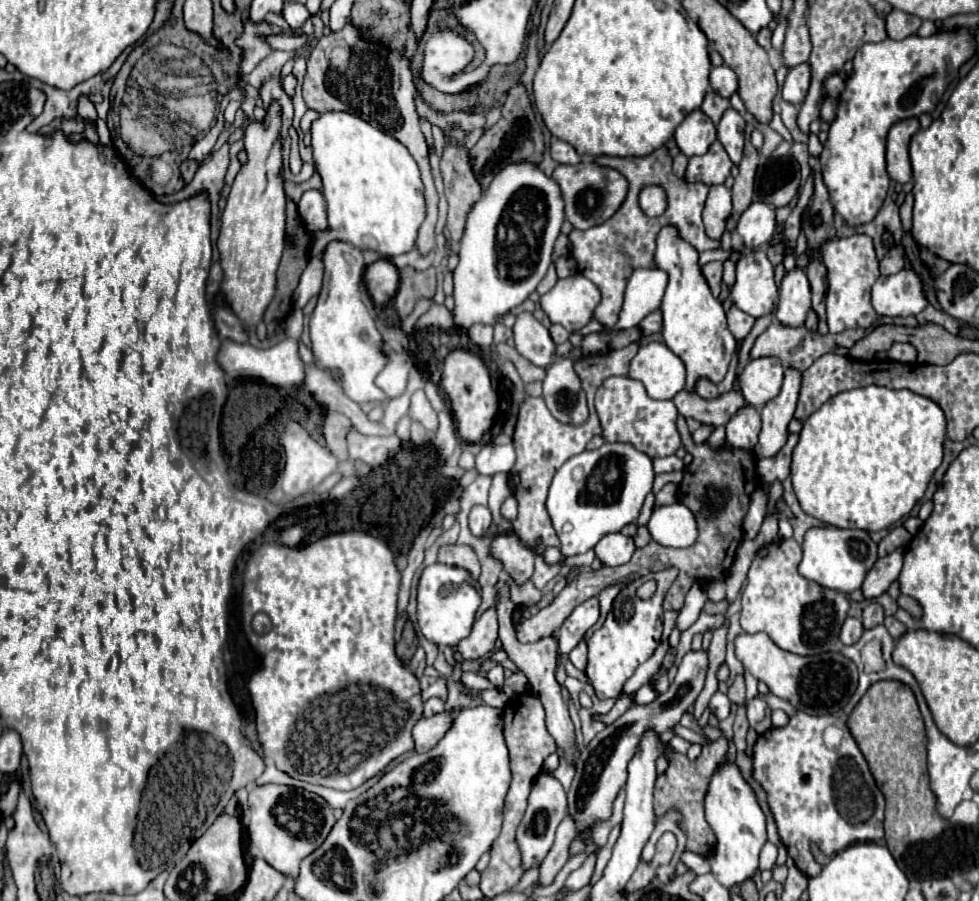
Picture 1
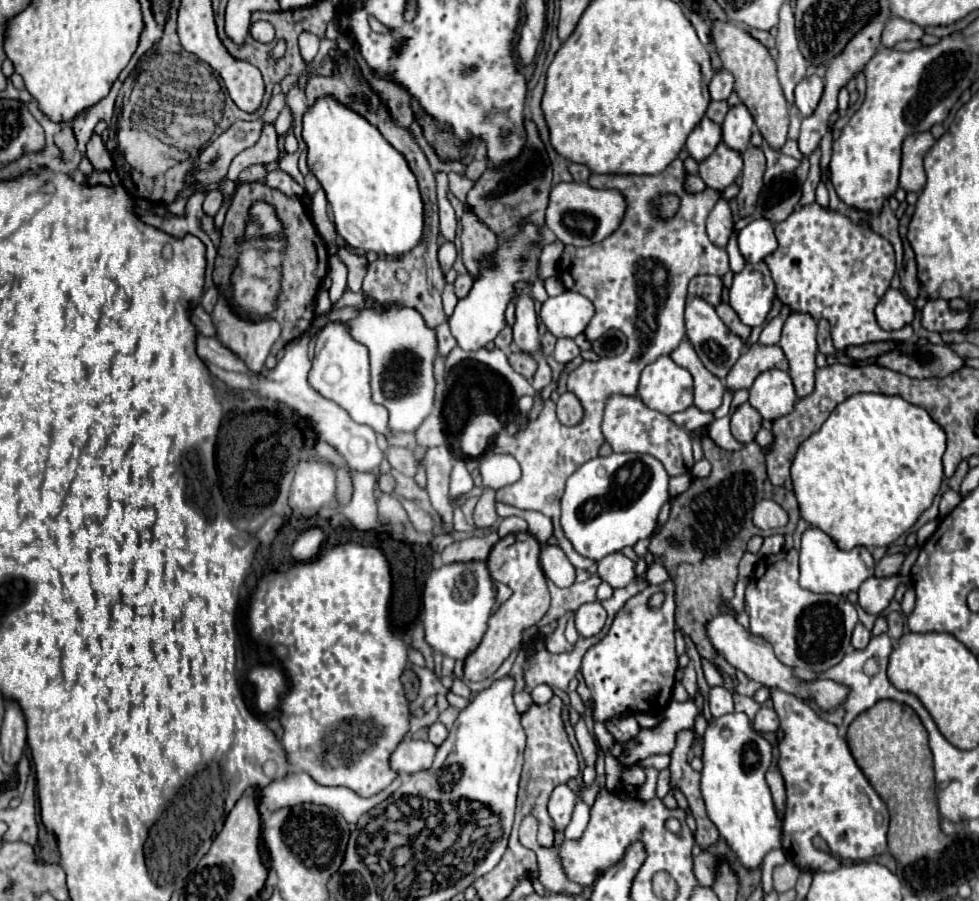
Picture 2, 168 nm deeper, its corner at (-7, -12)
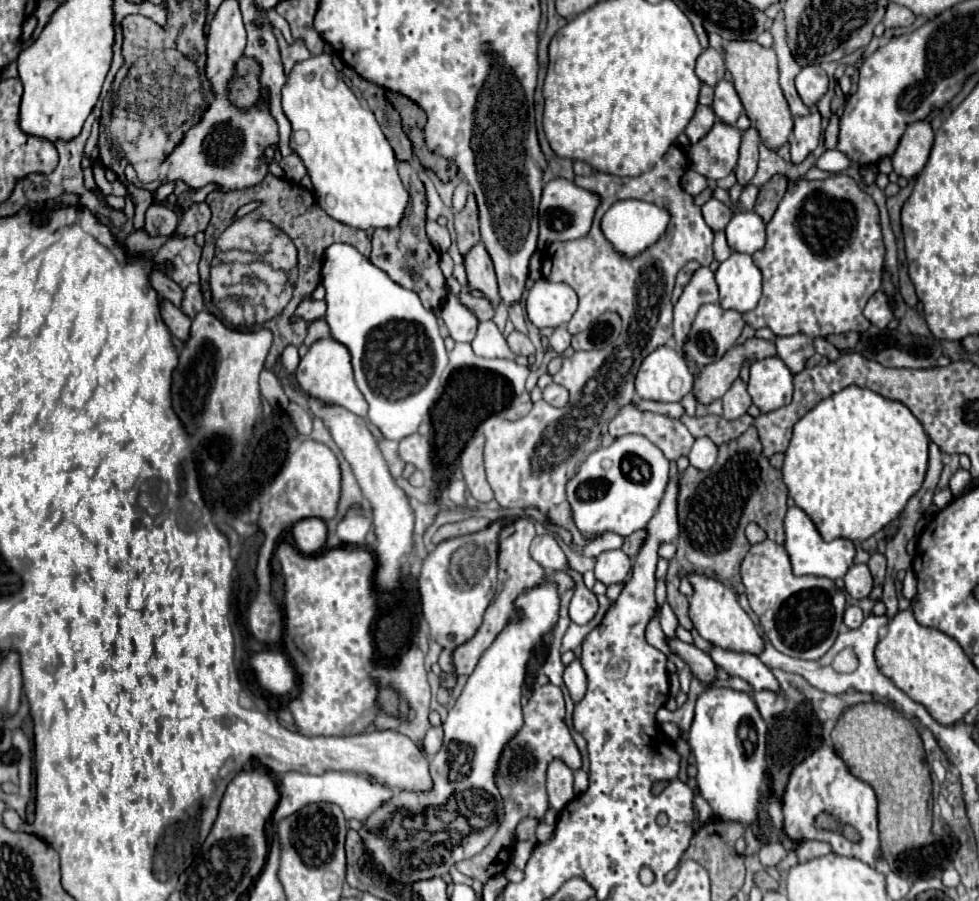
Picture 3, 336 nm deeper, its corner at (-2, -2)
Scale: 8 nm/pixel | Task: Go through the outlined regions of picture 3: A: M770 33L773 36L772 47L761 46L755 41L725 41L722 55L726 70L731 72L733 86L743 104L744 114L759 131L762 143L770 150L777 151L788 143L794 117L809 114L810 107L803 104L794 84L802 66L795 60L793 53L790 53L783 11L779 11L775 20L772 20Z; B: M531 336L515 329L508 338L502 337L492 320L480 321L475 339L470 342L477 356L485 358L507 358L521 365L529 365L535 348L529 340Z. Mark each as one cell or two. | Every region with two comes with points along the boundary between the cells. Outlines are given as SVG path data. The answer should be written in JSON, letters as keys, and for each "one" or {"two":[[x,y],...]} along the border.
{"A":{"two":[[772,47],[773,53],[777,58],[778,83],[793,117]]},"B":{"two":[[506,339],[506,344],[512,353],[530,358]]}}

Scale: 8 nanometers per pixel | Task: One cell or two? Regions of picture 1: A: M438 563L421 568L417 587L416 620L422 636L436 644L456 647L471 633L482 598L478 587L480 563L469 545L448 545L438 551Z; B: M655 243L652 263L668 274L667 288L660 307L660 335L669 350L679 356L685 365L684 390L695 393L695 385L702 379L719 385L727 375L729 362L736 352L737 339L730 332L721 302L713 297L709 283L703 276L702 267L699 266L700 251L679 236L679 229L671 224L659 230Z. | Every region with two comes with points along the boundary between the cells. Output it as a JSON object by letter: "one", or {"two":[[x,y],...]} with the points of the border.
{"A":{"two":[[438,563],[461,567],[477,581]]},"B":"one"}

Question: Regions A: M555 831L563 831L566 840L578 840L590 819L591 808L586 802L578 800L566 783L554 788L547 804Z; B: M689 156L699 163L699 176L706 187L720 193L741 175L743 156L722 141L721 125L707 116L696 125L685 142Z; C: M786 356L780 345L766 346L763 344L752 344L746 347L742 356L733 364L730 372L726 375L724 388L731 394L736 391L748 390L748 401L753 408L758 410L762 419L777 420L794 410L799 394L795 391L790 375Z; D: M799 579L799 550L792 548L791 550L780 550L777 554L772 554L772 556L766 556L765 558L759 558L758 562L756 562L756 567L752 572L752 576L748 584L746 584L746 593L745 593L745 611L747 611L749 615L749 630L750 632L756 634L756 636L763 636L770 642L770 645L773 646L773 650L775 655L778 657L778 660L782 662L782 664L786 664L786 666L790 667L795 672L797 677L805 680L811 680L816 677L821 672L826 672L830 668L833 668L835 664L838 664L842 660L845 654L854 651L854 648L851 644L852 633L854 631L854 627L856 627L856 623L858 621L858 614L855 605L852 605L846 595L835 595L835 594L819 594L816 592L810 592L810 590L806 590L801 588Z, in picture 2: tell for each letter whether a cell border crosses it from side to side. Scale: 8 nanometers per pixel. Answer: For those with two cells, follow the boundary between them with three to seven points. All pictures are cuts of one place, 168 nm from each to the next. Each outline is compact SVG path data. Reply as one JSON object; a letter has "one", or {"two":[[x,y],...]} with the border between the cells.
{"A":{"two":[[578,800],[571,816],[563,831]]},"B":{"two":[[721,140],[711,152],[699,163]]},"C":{"two":[[786,371],[775,367],[765,369],[751,383],[749,389]]},"D":"one"}

